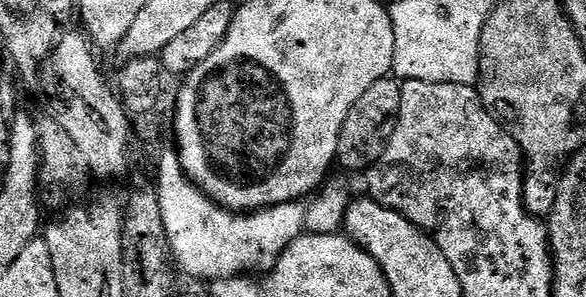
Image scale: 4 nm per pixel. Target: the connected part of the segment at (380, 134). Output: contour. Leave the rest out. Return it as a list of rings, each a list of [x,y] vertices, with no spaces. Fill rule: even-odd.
[[[388,75],[373,83],[373,87],[369,87],[369,91],[365,91],[365,95],[353,103],[345,119],[345,127],[341,127],[337,143],[338,168],[352,169],[353,172],[362,174],[373,163],[377,163],[377,159],[381,159],[401,115],[402,90],[402,84],[394,76]]]

